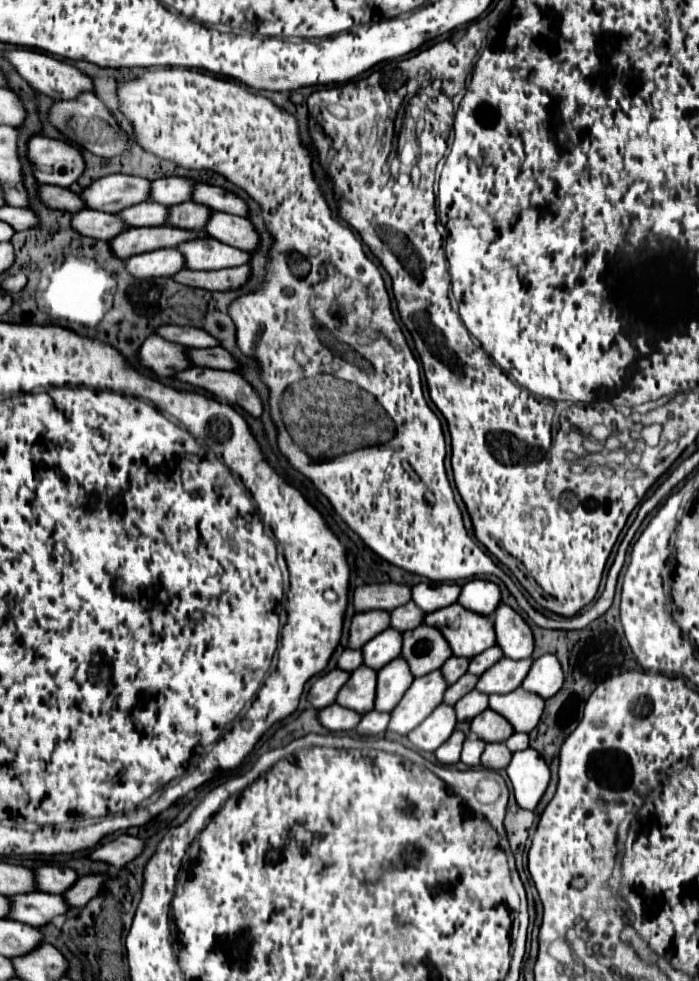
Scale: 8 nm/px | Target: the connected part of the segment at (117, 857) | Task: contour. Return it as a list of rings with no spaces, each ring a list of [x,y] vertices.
[[[120,834],[116,840],[96,846],[90,858],[108,862],[110,866],[116,866],[116,868],[124,868],[128,862],[138,858],[144,852],[144,848],[146,848],[144,840],[130,834]]]

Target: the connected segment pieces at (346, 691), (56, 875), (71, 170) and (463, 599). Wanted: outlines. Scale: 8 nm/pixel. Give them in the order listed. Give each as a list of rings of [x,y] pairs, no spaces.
[[[360,666],[352,672],[348,684],[340,690],[336,702],[360,714],[366,714],[374,708],[376,698],[376,672],[368,666]]]
[[[42,866],[36,868],[36,882],[38,890],[50,892],[50,894],[64,894],[72,882],[78,880],[78,874],[72,868],[60,868],[60,866]]]
[[[34,136],[28,142],[28,156],[34,164],[34,176],[42,184],[68,188],[86,168],[82,152],[66,140]]]
[[[472,580],[462,588],[458,604],[462,604],[466,610],[472,610],[476,614],[490,616],[500,604],[500,598],[502,598],[500,588],[494,582]]]

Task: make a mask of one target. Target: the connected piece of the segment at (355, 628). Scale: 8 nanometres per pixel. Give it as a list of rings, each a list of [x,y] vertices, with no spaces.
[[[384,610],[360,612],[352,618],[348,646],[360,650],[368,640],[372,640],[376,634],[384,632],[386,628],[390,628],[390,614],[388,612],[384,612]]]

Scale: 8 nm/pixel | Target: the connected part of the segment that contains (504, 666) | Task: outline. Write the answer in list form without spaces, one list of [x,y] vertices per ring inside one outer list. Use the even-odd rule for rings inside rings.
[[[502,658],[486,674],[480,676],[476,690],[484,694],[508,694],[522,684],[530,666],[532,666],[532,658],[528,660]]]

